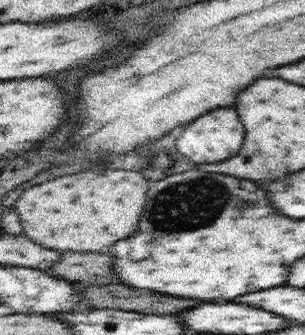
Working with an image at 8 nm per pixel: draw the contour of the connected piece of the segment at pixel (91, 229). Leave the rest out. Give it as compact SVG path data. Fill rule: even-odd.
M139 171L79 173L29 189L17 203L25 233L51 249L101 251L139 231L151 183Z

